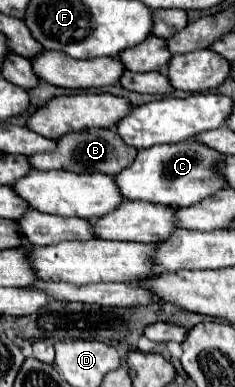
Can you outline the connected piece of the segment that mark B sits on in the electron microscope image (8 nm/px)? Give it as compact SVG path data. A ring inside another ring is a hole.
M88 128L78 132L68 132L56 138L56 150L44 152L44 154L32 154L28 156L28 162L36 170L66 170L74 174L90 174L90 172L102 172L108 176L114 176L116 172L122 172L132 164L136 158L136 148L128 148L120 136L116 136L114 130L106 128Z

